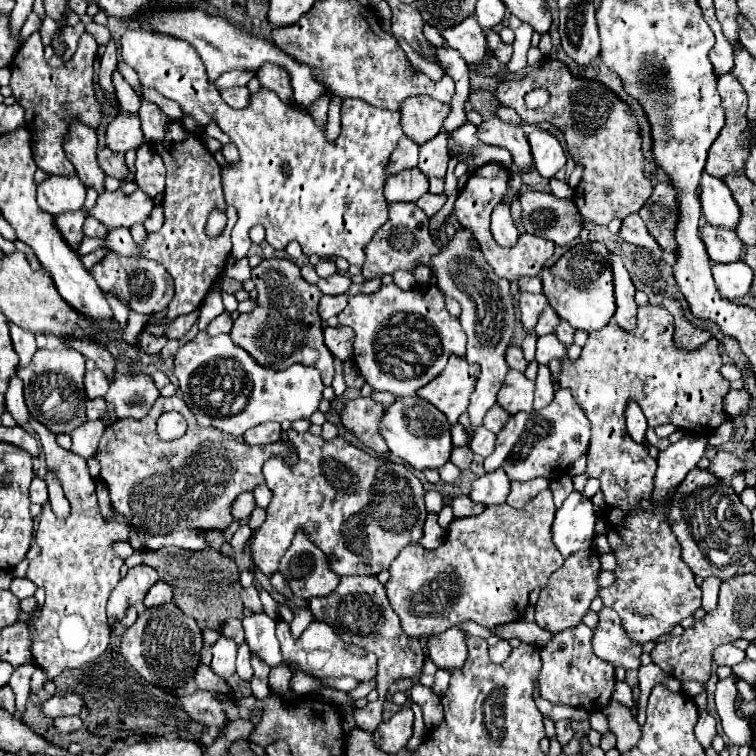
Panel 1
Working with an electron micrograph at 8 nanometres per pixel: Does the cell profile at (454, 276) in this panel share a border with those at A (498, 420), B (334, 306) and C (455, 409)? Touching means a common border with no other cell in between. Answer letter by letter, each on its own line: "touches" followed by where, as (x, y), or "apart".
A: touches (486, 412)
B: apart
C: touches (476, 380)

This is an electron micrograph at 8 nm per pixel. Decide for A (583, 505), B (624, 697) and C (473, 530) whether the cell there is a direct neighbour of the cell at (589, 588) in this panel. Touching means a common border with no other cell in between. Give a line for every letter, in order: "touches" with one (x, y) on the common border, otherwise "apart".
A: touches (579, 551)
B: apart
C: touches (552, 573)

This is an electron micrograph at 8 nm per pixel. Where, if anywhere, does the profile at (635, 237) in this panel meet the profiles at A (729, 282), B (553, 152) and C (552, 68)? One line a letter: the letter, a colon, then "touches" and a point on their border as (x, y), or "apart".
A: apart
B: apart
C: touches (630, 214)

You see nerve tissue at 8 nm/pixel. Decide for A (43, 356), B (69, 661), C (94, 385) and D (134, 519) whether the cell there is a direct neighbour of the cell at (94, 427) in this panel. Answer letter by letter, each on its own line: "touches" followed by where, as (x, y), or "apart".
A: touches (78, 427)
B: touches (77, 453)
C: apart
D: touches (100, 440)

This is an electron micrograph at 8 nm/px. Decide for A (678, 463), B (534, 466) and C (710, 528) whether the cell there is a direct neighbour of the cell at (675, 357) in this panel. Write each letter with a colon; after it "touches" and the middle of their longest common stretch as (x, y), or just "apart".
A: touches (653, 488)
B: touches (584, 413)
C: touches (676, 536)

